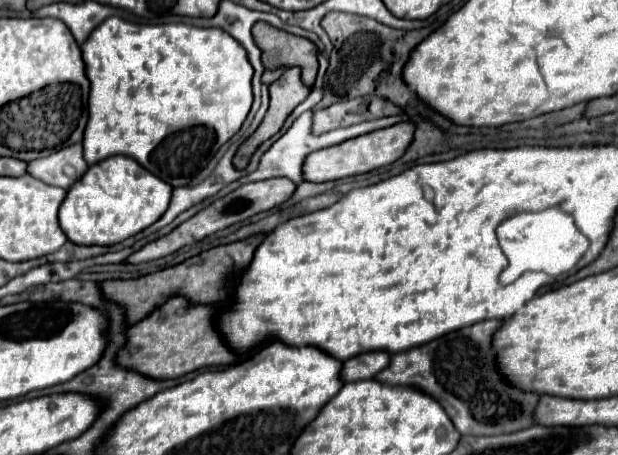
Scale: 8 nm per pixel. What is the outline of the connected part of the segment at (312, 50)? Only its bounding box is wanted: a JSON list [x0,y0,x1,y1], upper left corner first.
[252,21,318,87]

